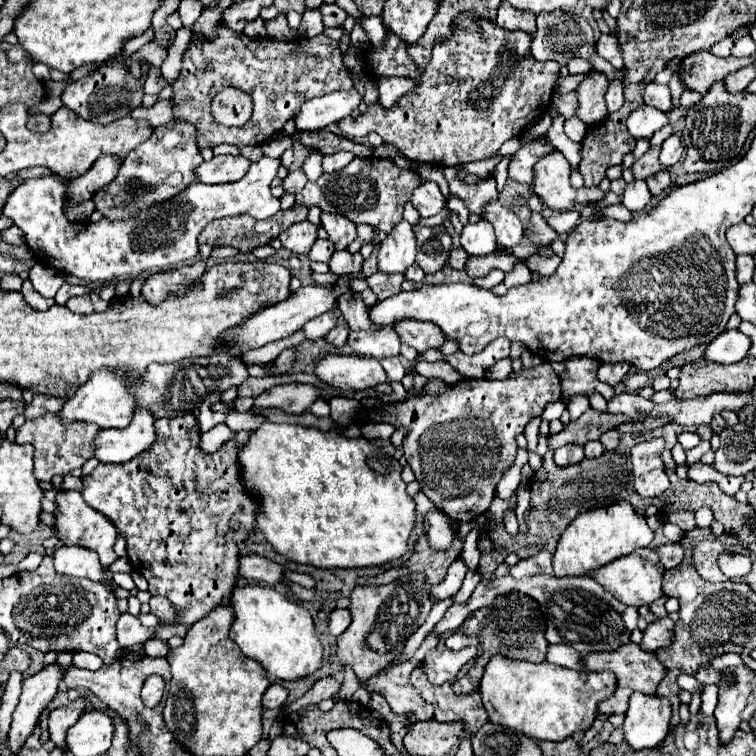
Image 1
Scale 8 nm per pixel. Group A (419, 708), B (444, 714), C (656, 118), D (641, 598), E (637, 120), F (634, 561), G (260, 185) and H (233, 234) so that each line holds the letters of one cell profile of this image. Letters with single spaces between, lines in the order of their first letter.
A
B
C E
D F
G
H

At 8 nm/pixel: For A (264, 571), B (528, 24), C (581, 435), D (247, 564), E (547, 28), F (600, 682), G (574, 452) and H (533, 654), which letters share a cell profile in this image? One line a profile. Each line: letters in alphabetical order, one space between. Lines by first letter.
A D
B
C
E
F
G
H

